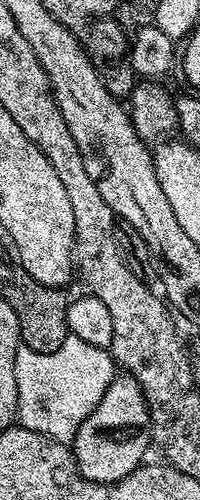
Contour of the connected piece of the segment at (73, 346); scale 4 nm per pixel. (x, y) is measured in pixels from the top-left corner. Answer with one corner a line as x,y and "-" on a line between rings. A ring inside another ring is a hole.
66,337
59,349
37,353
25,347
16,355
18,421
21,428
48,435
57,441
73,442
74,432
104,399
104,391
116,376
114,358
107,350
92,347
84,339

